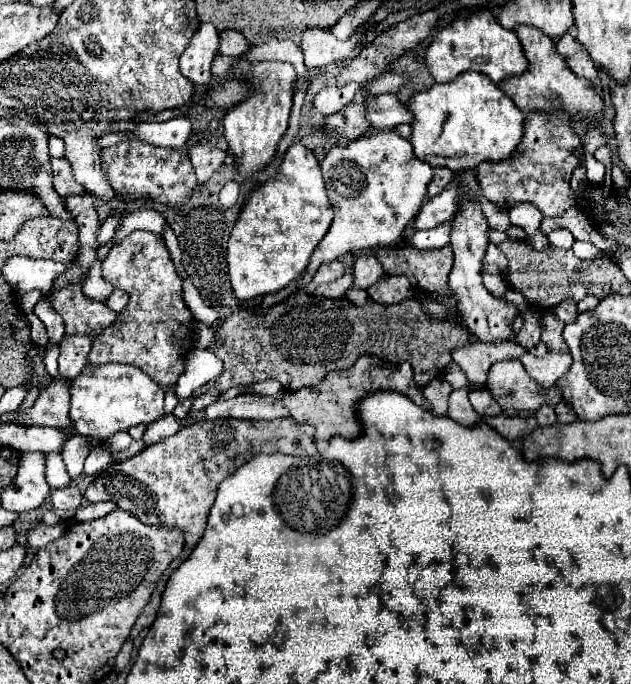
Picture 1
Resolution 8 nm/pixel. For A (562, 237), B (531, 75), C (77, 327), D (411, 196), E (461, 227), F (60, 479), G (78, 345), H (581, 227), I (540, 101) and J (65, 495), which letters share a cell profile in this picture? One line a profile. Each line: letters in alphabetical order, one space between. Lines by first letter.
A
B I
C
D
E
F
G
H
J

